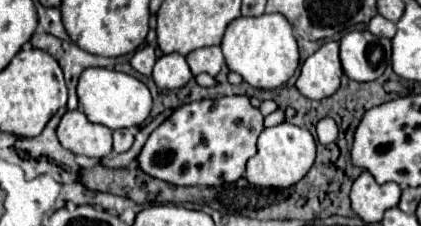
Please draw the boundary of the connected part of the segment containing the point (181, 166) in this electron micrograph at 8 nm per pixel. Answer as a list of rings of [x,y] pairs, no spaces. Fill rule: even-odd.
[[[247,96],[183,104],[153,130],[137,160],[143,172],[175,186],[229,184],[243,176],[247,160],[257,152],[257,138],[263,128],[263,114],[249,104]]]

